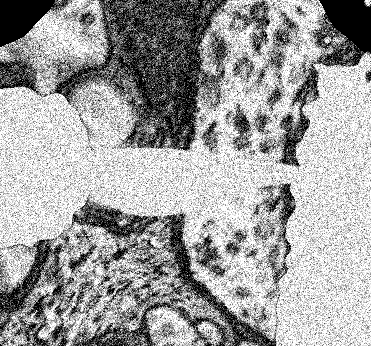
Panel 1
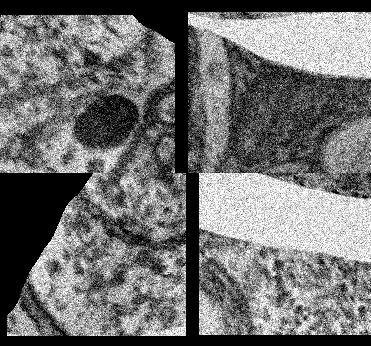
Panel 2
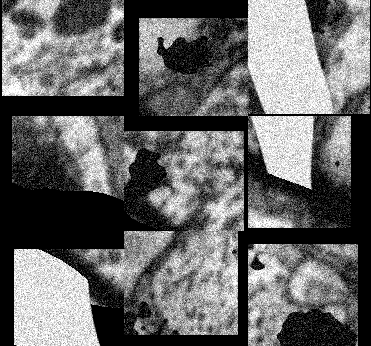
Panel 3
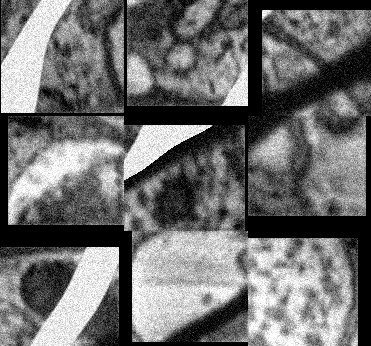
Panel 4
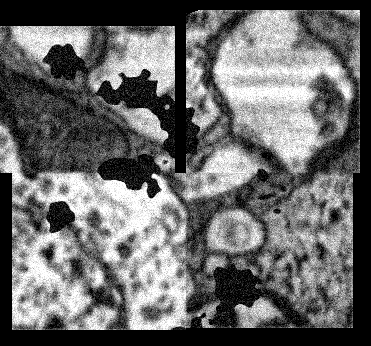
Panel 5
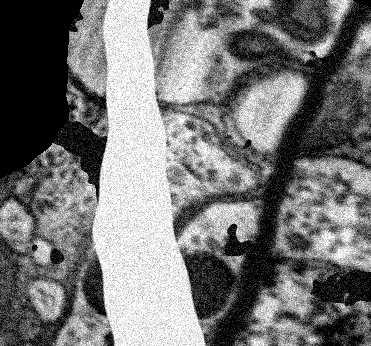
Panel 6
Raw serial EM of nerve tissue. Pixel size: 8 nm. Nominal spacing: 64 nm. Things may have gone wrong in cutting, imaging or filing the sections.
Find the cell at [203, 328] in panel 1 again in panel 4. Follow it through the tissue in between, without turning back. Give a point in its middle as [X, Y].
[182, 56]

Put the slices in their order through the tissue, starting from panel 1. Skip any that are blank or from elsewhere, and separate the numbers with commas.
1, 5, 3, 2, 6, 4

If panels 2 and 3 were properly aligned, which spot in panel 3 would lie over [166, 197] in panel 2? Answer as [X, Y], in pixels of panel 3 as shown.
[169, 203]

